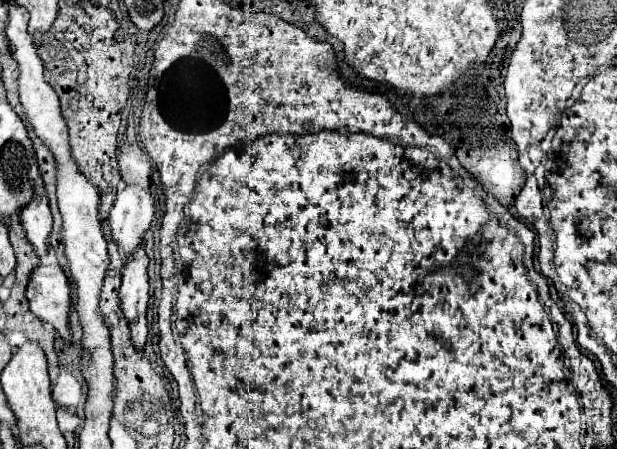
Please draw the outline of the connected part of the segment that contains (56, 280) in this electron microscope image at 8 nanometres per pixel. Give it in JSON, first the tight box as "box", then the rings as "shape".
{"box":[28,264,70,342],"shape":[[[58,264],[38,266],[28,282],[30,310],[44,322],[50,322],[56,332],[70,342],[70,282]]]}

